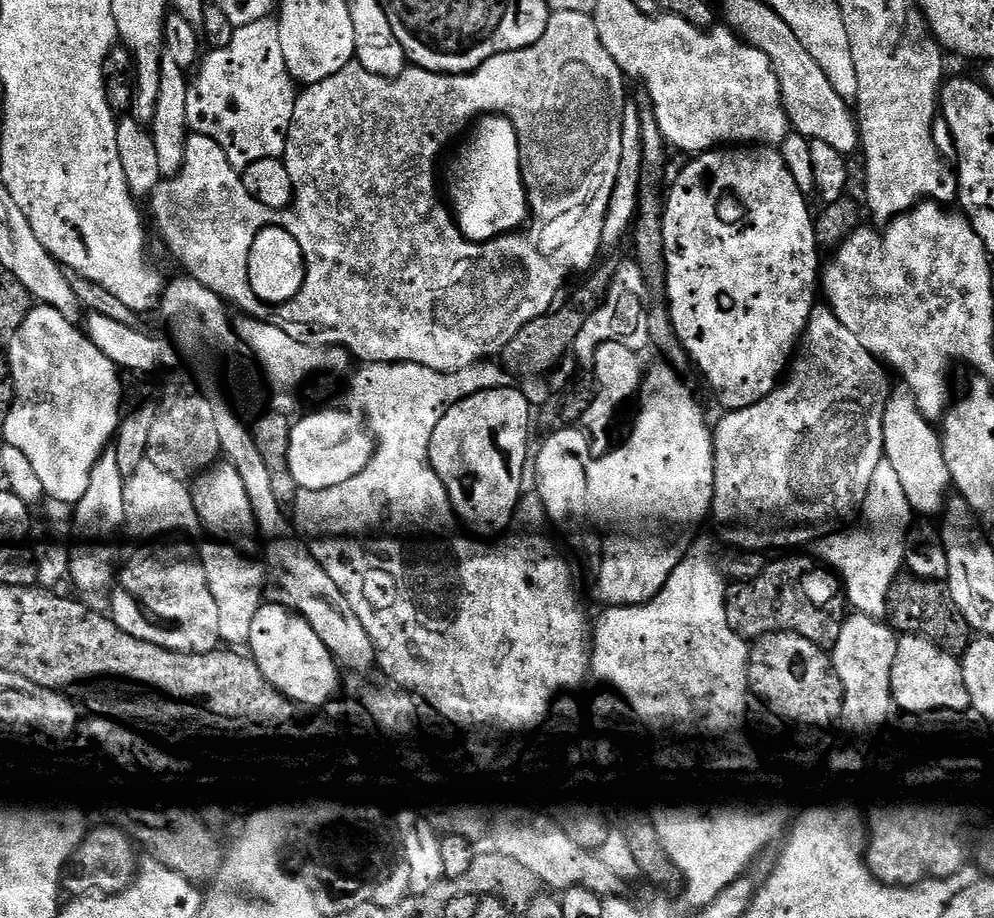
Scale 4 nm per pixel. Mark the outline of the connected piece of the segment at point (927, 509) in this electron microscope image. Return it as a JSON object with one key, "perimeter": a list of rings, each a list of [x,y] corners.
{"perimeter":[[[911,395],[896,396],[893,400],[888,400],[882,404],[880,421],[882,422],[882,438],[884,439],[884,459],[894,466],[894,471],[898,473],[898,479],[902,482],[902,490],[906,490],[908,507],[913,513],[921,512],[921,517],[932,518],[932,515],[939,513],[945,507],[946,495],[944,491],[949,491],[952,483],[952,475],[946,466],[946,458],[942,454],[939,431],[934,427],[933,421],[927,420],[916,406],[916,401]]]}

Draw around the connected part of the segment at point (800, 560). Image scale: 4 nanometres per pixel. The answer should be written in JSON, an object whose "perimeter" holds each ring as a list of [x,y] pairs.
{"perimeter":[[[784,554],[781,560],[765,563],[764,569],[756,578],[752,581],[746,581],[744,583],[733,583],[731,587],[727,589],[724,601],[726,602],[726,622],[730,626],[730,630],[734,630],[734,634],[738,634],[741,640],[745,642],[755,642],[760,639],[761,636],[769,636],[771,632],[789,632],[790,634],[798,634],[802,638],[806,638],[810,642],[814,642],[814,646],[823,648],[825,650],[831,650],[835,648],[838,642],[838,634],[842,634],[842,626],[846,619],[846,597],[844,595],[844,589],[842,587],[842,581],[835,572],[829,570],[823,563],[811,560],[808,556],[788,556],[792,554]]]}

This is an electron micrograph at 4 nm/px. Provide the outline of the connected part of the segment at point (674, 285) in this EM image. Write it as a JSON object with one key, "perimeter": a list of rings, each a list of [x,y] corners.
{"perimeter":[[[728,146],[723,150],[709,150],[699,153],[680,173],[676,176],[676,181],[672,184],[672,189],[667,189],[666,199],[664,202],[664,271],[666,273],[666,285],[668,284],[668,301],[666,307],[668,314],[672,318],[672,325],[676,331],[676,336],[683,344],[685,352],[688,353],[691,363],[696,363],[698,371],[704,375],[704,380],[708,383],[710,391],[716,395],[716,400],[721,404],[721,409],[731,410],[733,408],[745,408],[760,399],[761,396],[772,391],[776,387],[778,381],[781,379],[782,373],[789,367],[790,361],[793,359],[794,353],[797,351],[798,345],[801,343],[802,337],[808,327],[808,319],[812,313],[812,309],[818,300],[818,277],[822,272],[822,249],[816,243],[814,212],[808,209],[809,197],[798,186],[798,182],[794,182],[794,174],[790,174],[790,170],[786,166],[786,162],[780,157],[779,151],[772,146]]]}

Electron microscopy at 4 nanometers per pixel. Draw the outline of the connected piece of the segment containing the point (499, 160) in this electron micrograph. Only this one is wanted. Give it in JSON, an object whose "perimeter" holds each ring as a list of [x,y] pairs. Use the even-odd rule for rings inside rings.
{"perimeter":[[[495,114],[479,117],[463,140],[464,145],[457,150],[456,157],[448,164],[447,199],[460,233],[473,242],[483,242],[523,229],[530,213],[528,195],[520,173],[520,143],[512,130],[512,123],[506,117]]]}

